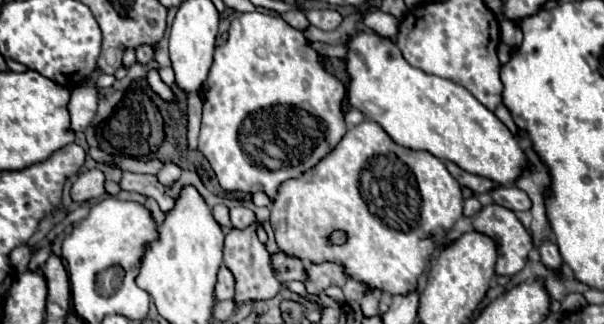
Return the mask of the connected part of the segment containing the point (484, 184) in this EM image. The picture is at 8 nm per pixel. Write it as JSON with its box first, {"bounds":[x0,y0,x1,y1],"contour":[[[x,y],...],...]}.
{"bounds":[445,162,495,194],"contour":[[[445,162],[445,166],[447,166],[449,174],[451,174],[461,186],[469,188],[473,194],[485,194],[485,192],[489,192],[489,190],[495,186],[491,180],[481,178],[481,176],[475,176],[475,174],[469,174],[469,172],[465,172],[463,168],[459,168],[459,166],[453,164],[453,162]]]}

